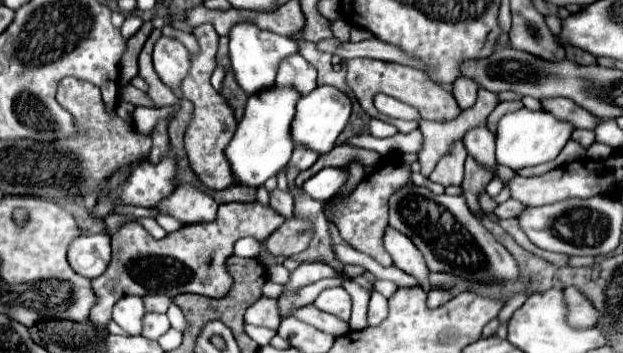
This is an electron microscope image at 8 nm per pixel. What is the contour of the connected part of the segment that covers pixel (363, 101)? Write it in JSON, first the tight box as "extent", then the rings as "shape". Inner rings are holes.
{"extent":[346,58,462,134],"shape":[[[352,58],[352,60],[346,62],[346,70],[348,70],[346,84],[352,88],[356,100],[360,102],[360,106],[372,118],[378,118],[378,120],[384,120],[384,122],[396,126],[398,132],[402,132],[402,134],[418,128],[418,122],[416,120],[412,120],[412,122],[408,122],[408,120],[394,120],[394,118],[384,116],[382,112],[378,112],[374,108],[374,104],[372,104],[372,98],[378,92],[382,92],[386,96],[392,96],[392,98],[396,98],[396,100],[400,100],[404,104],[414,106],[424,120],[454,120],[462,112],[462,108],[458,106],[456,98],[448,90],[444,90],[440,84],[432,82],[426,74],[422,74],[420,70],[414,70],[410,66],[398,66],[396,62],[382,62],[382,60],[372,60],[372,58]]]}

